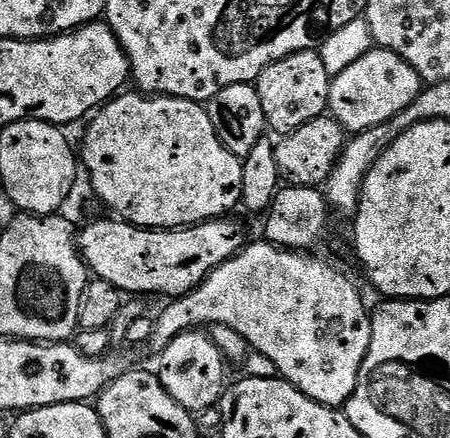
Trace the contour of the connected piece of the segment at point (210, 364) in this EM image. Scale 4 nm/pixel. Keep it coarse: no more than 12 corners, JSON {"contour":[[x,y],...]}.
{"contour":[[182,332],[157,353],[160,386],[191,414],[221,401],[221,349]]}

